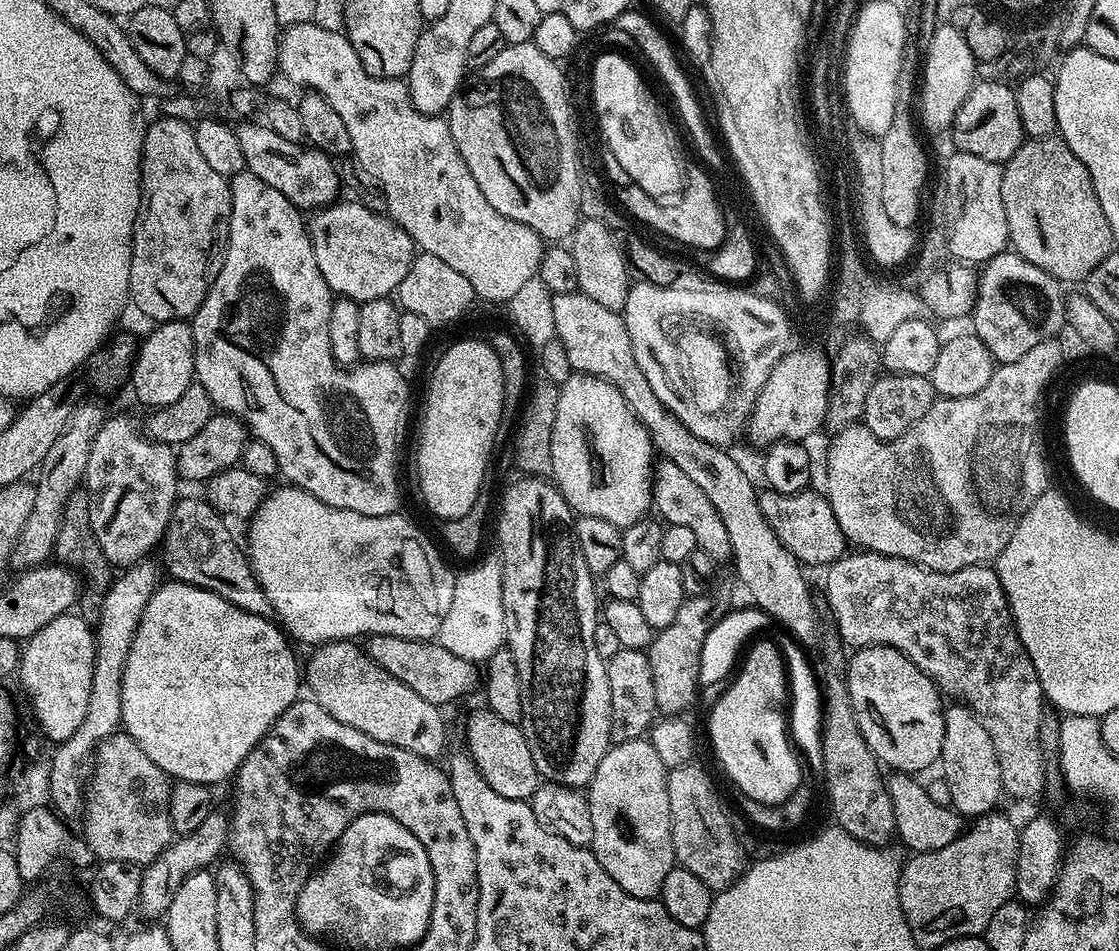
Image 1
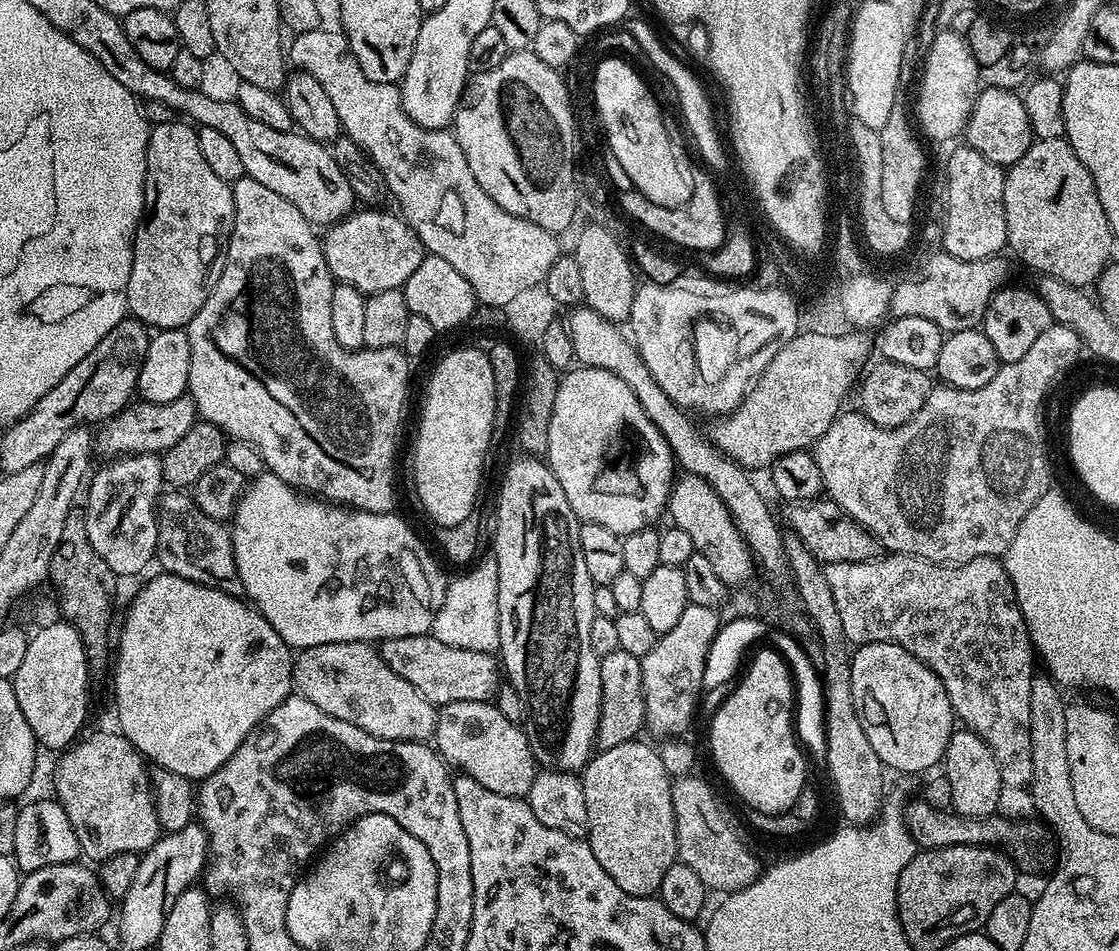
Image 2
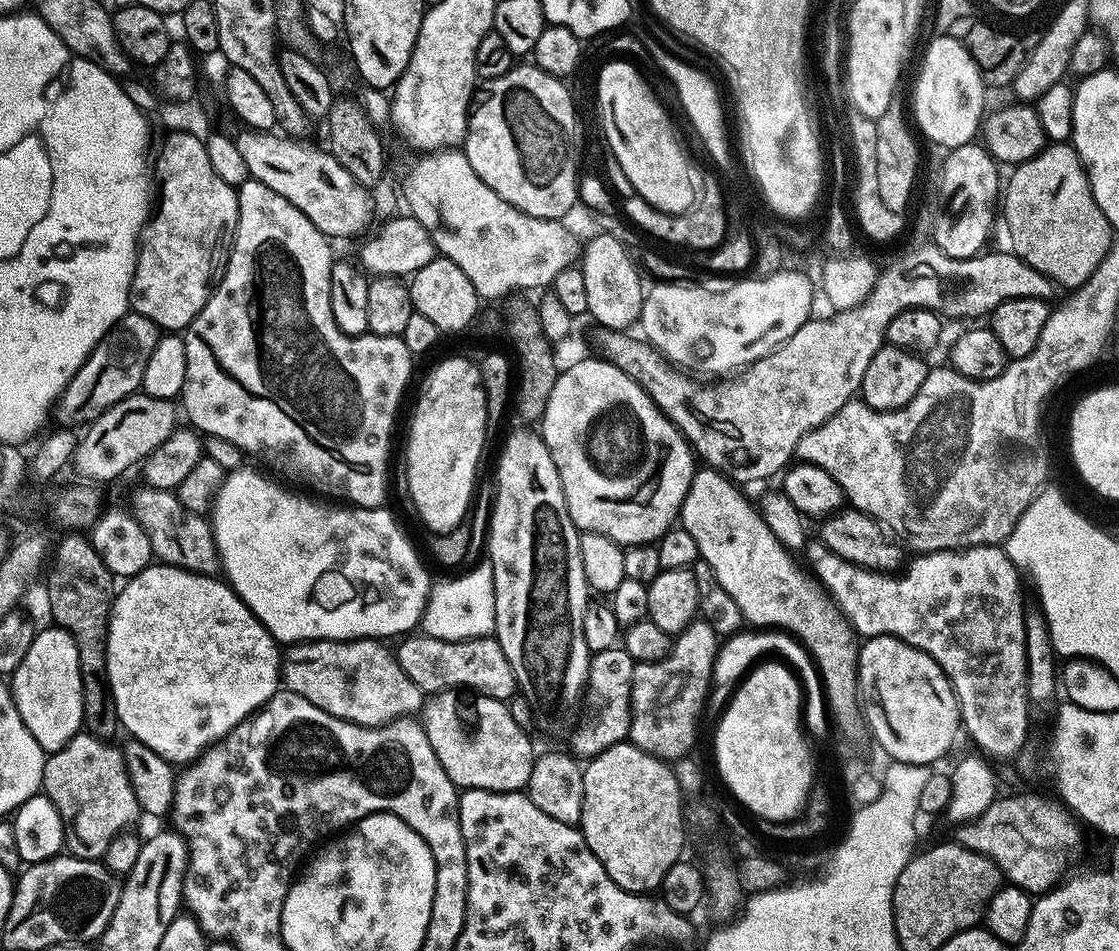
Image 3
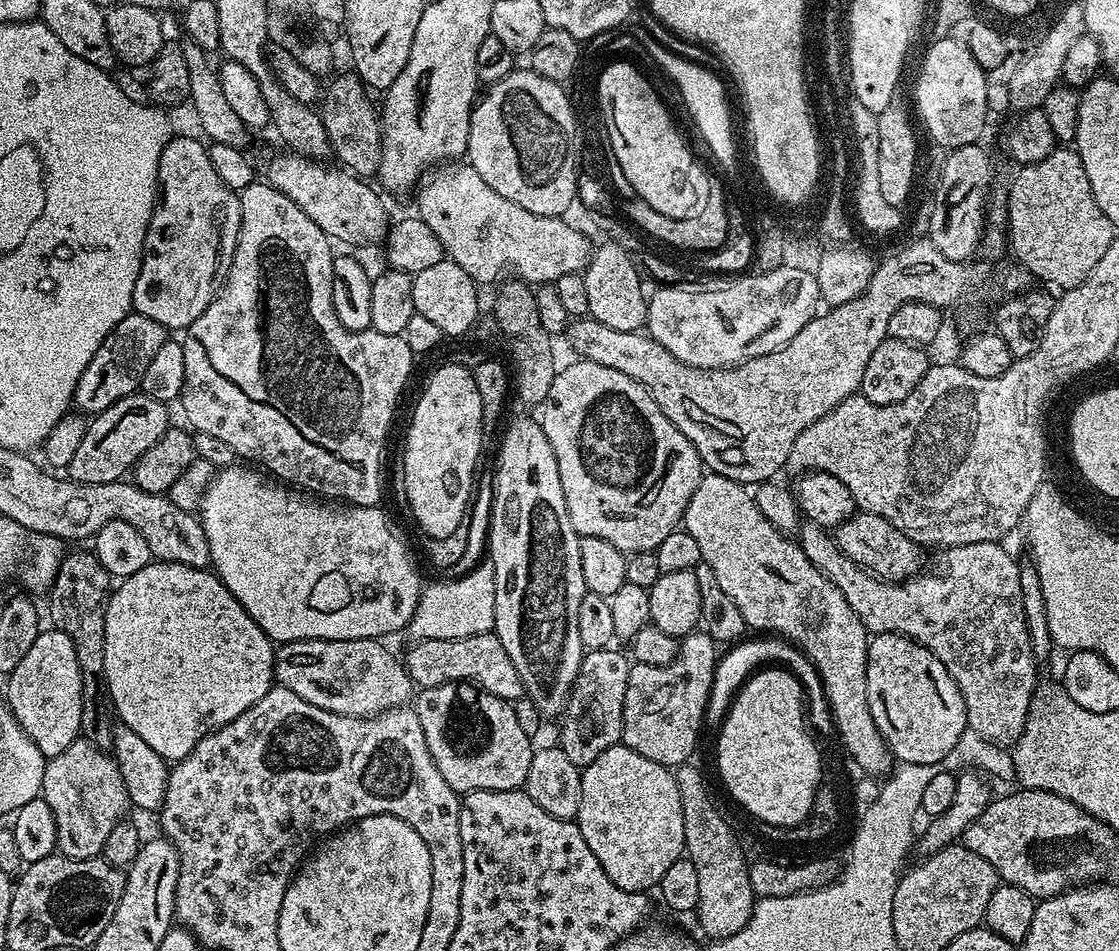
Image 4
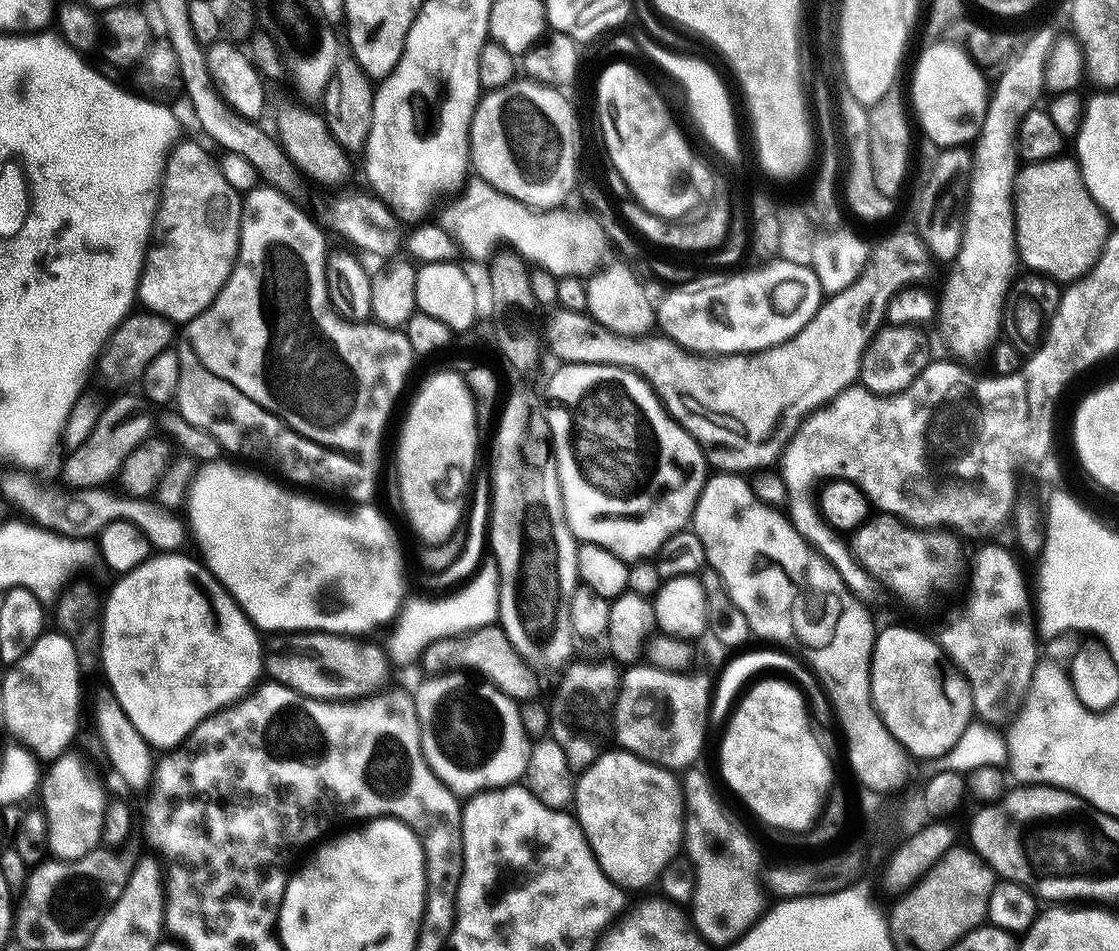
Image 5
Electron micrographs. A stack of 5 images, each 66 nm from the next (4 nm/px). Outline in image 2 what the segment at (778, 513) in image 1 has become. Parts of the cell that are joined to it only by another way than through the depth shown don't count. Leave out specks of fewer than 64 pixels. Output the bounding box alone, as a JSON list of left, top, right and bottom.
[788,498,882,565]

